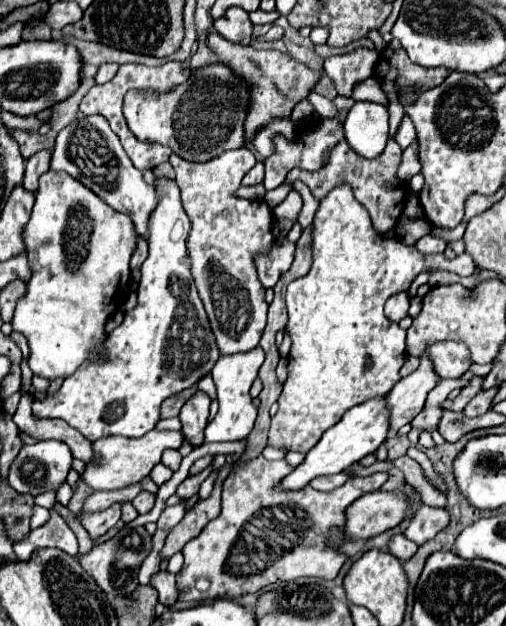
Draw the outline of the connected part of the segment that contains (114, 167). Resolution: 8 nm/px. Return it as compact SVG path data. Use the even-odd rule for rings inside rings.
M79 116L79 120L71 122L57 134L51 170L65 170L113 210L131 216L137 234L147 240L147 220L155 204L159 204L159 194L155 192L155 184L147 184L141 176L141 170L131 164L129 156L119 144L119 138L103 116Z

